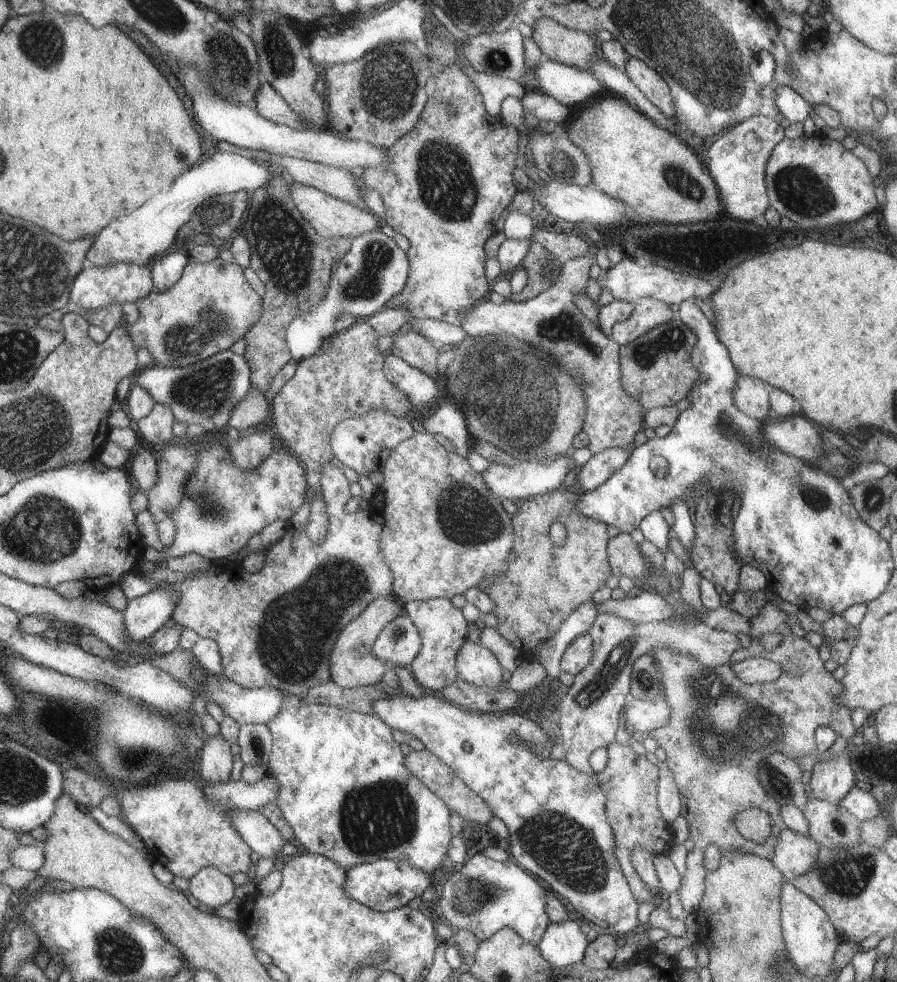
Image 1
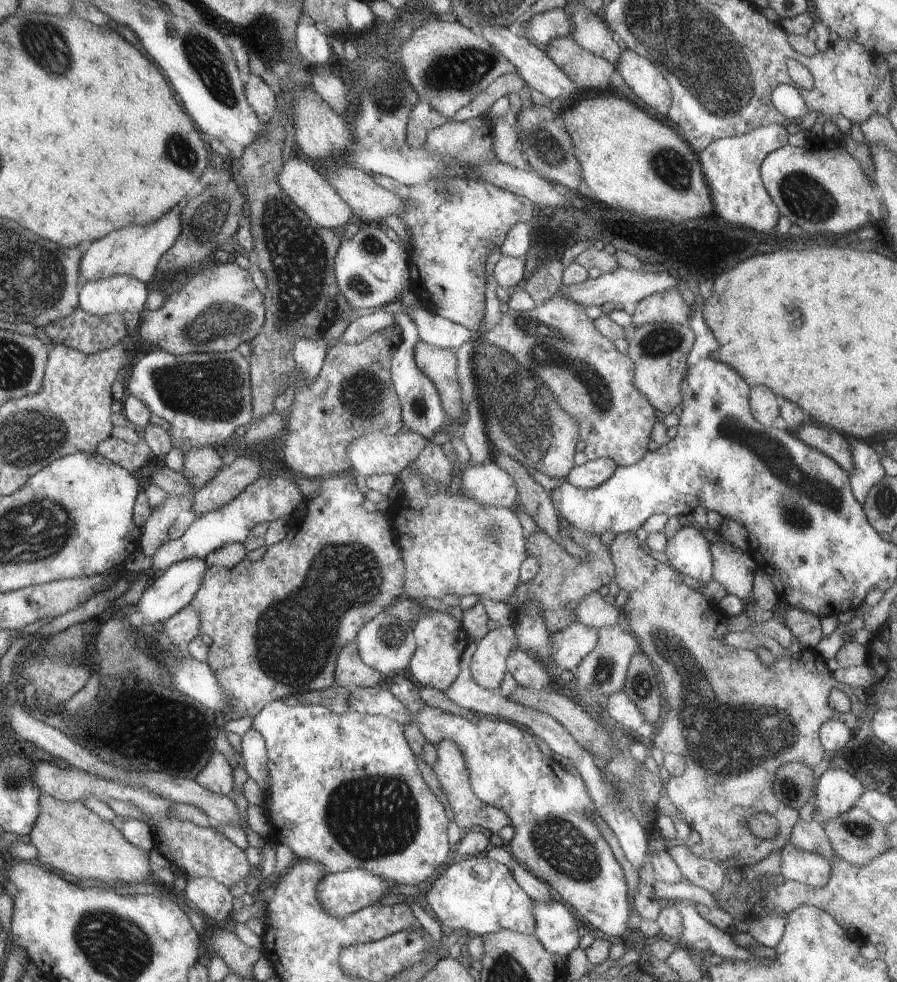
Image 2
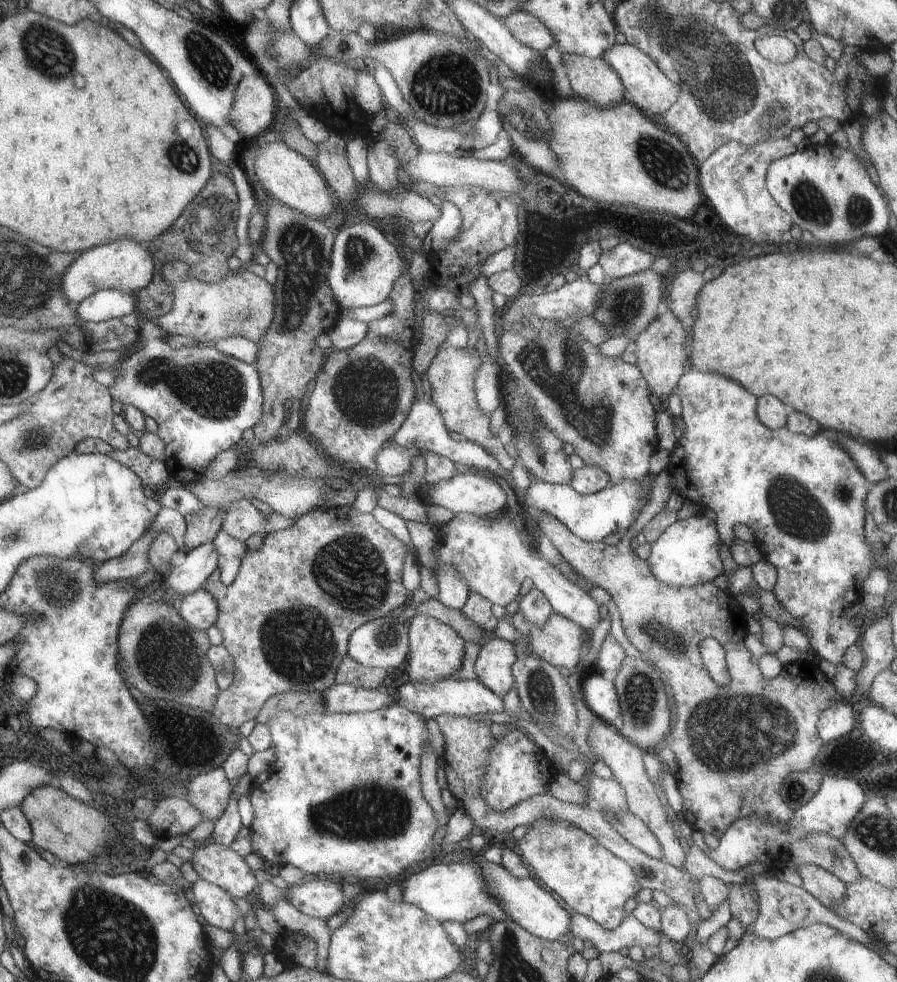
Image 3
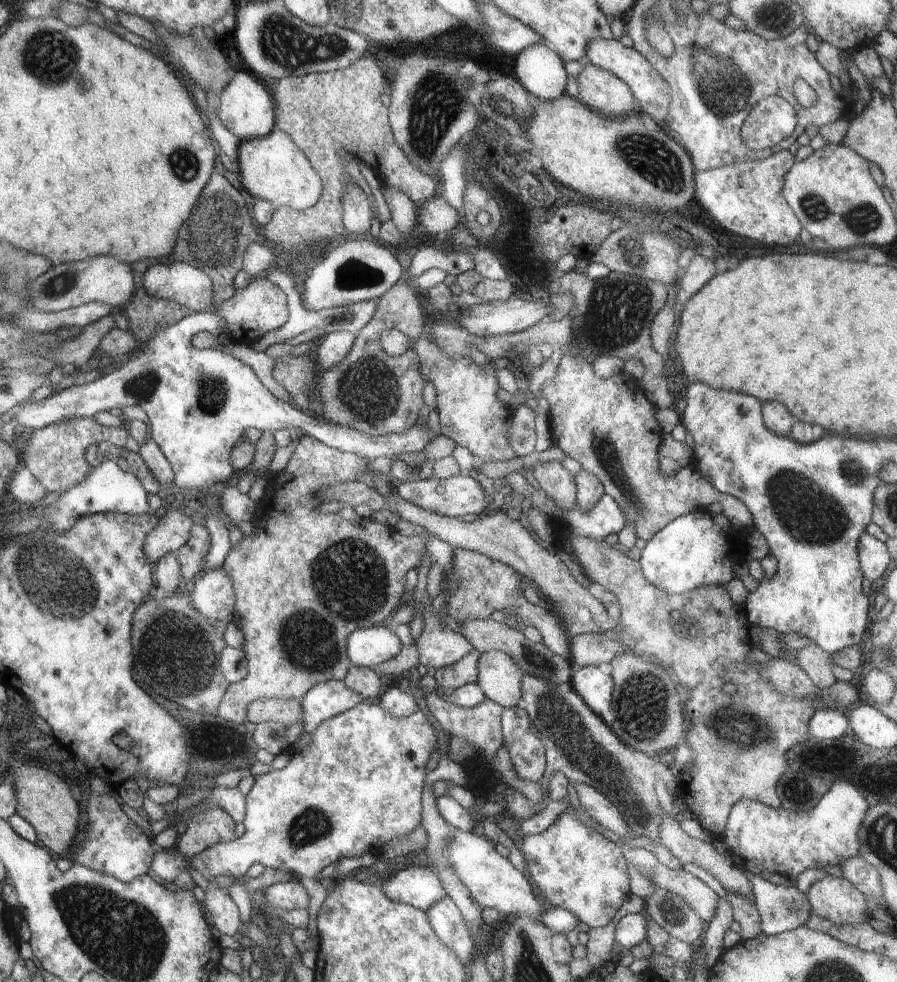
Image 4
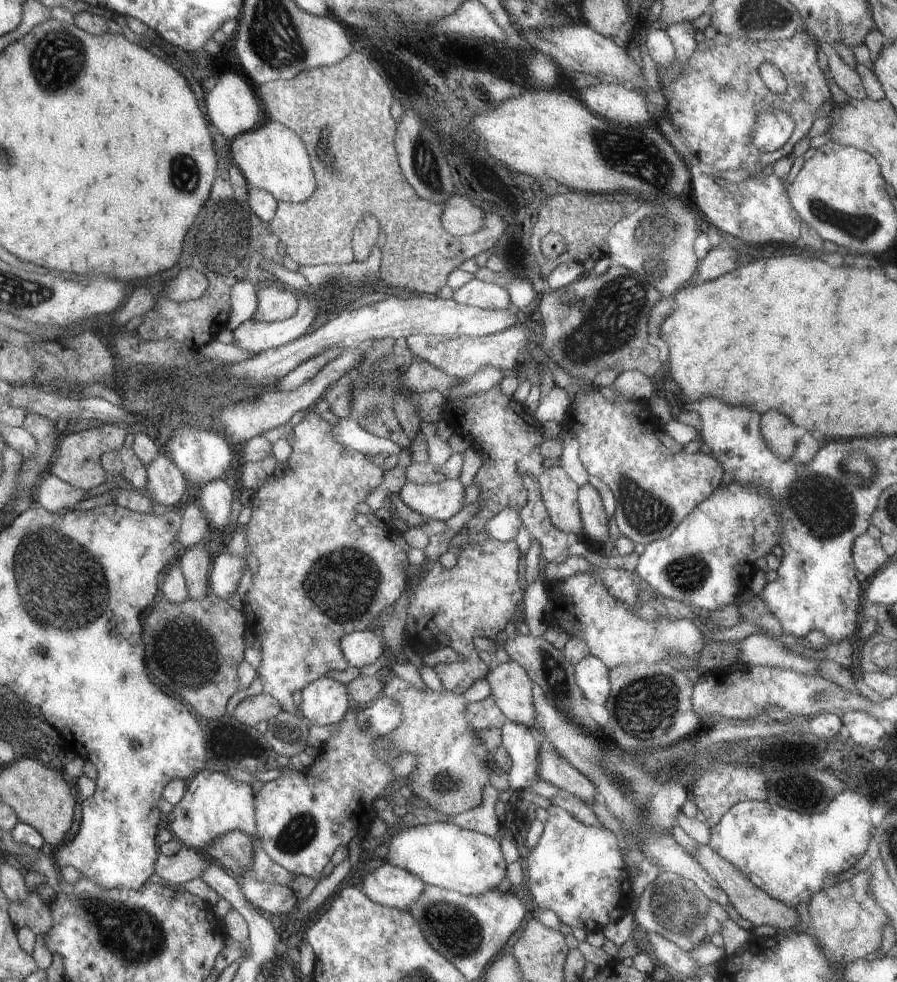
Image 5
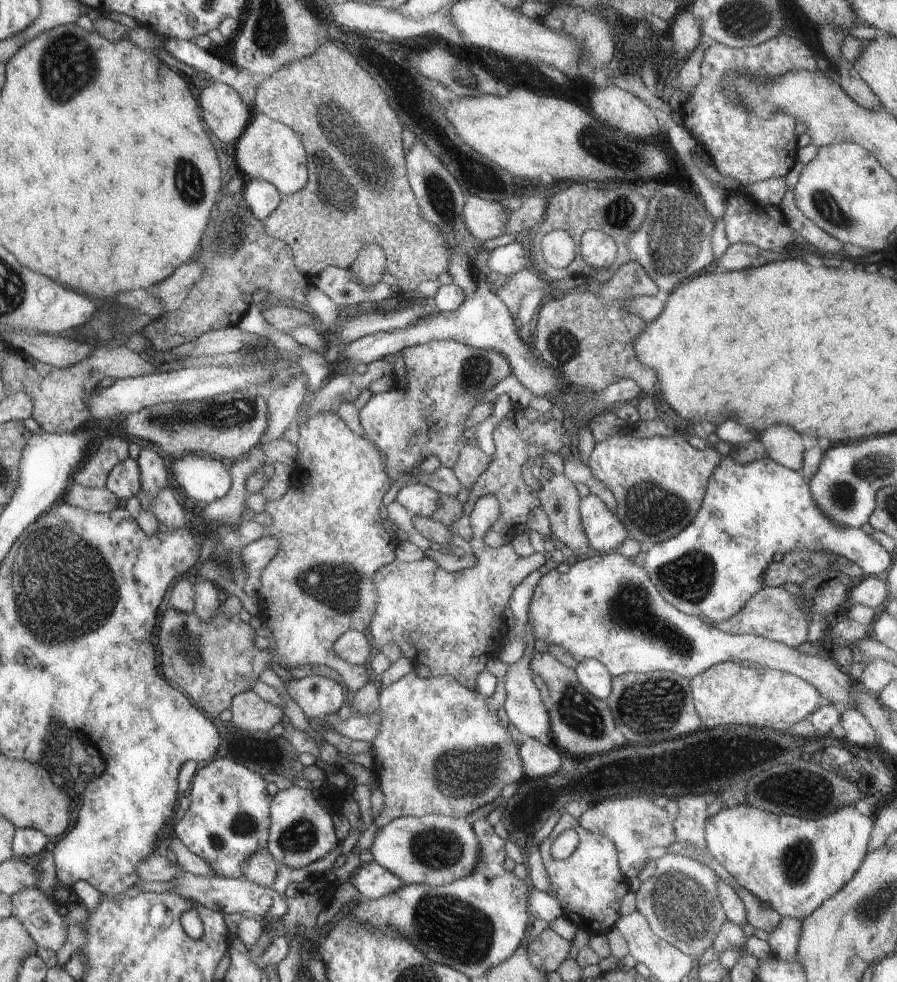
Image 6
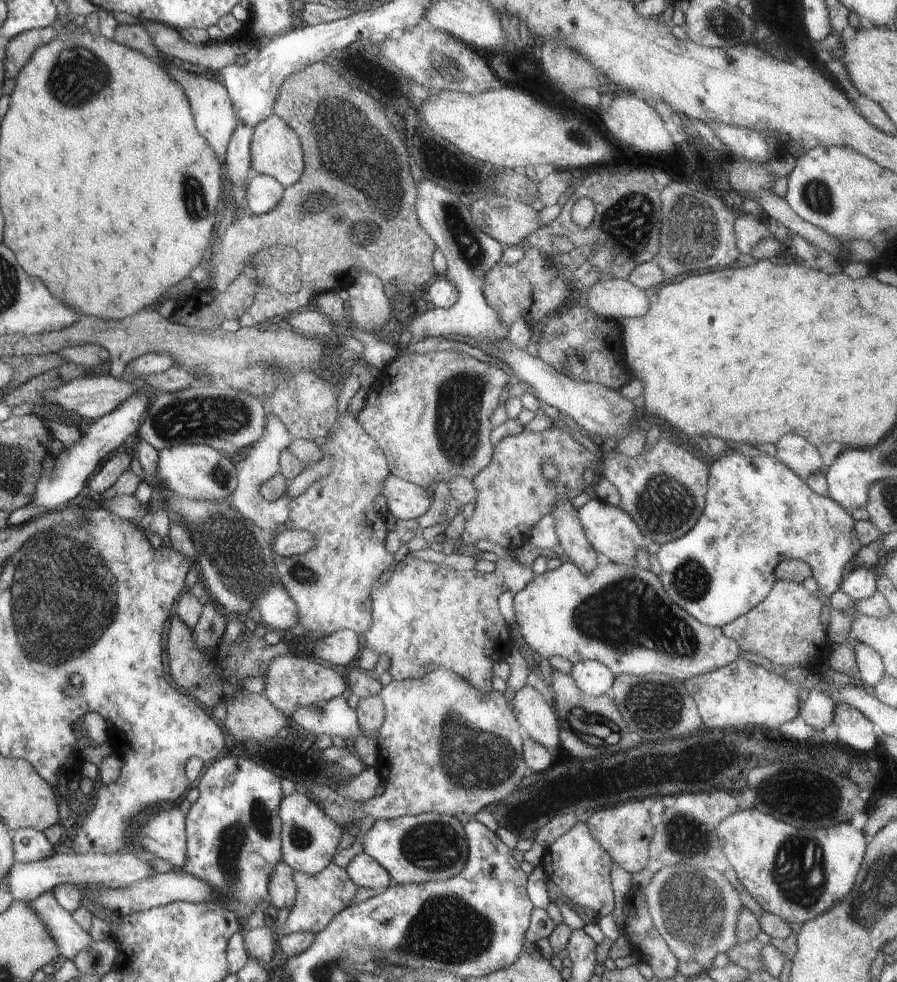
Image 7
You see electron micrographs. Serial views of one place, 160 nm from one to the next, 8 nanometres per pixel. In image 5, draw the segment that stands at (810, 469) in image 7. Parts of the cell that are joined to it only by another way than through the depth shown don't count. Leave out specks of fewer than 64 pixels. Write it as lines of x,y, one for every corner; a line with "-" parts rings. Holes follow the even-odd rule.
778,411
765,412
760,419
760,430
767,447
777,457
790,461
796,448
794,424

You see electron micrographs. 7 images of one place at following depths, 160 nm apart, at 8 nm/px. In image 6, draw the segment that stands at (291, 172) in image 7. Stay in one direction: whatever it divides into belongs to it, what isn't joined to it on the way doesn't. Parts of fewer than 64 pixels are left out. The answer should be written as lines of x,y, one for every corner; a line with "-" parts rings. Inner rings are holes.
264,113
253,116
234,142
238,170
246,179
262,179
276,186
282,195
292,194
309,182
308,150
298,133

